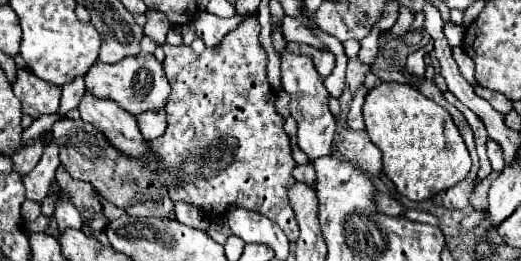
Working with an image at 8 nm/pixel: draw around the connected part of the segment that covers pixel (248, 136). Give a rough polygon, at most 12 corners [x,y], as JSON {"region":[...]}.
{"region":[[258,19],[218,51],[164,45],[160,165],[90,123],[60,167],[116,207],[240,205],[294,243],[290,139]]}

